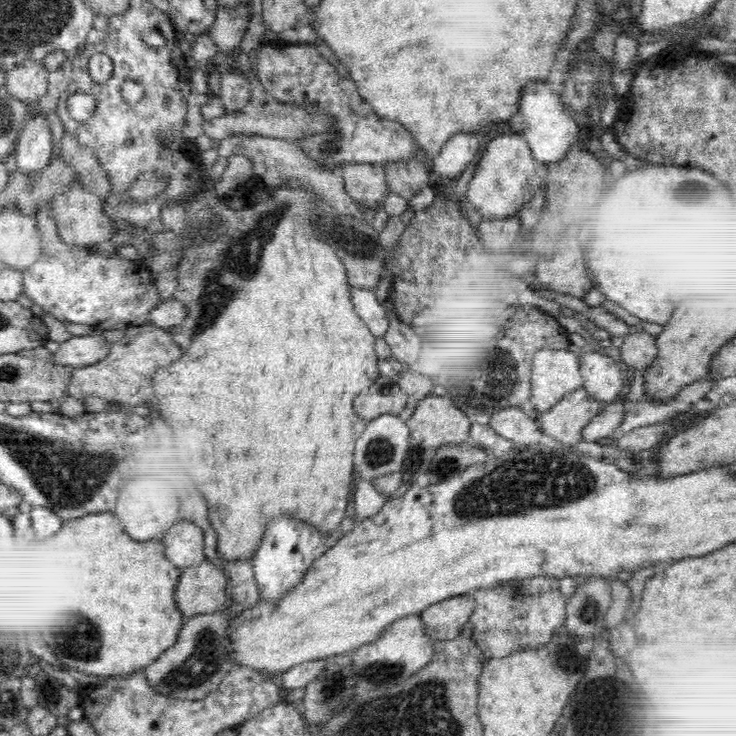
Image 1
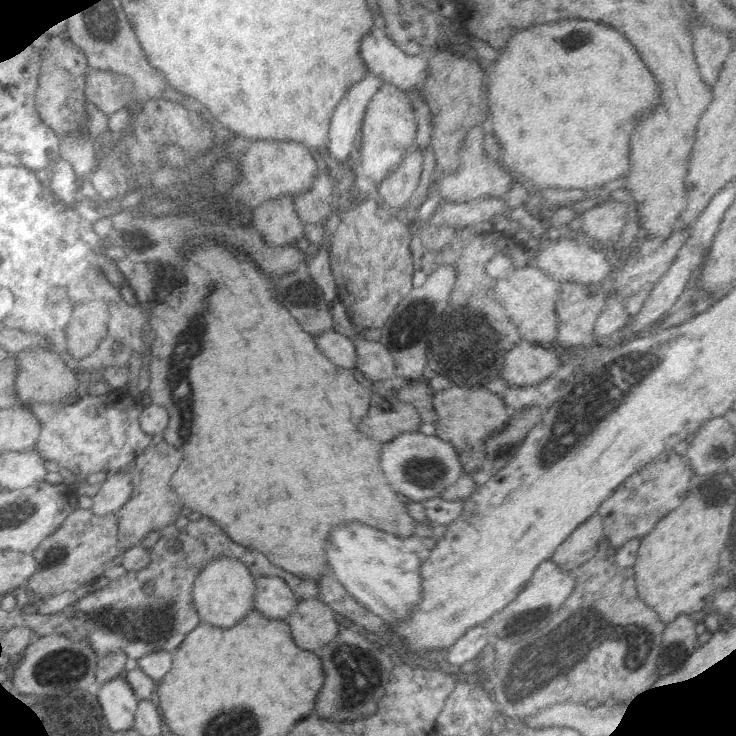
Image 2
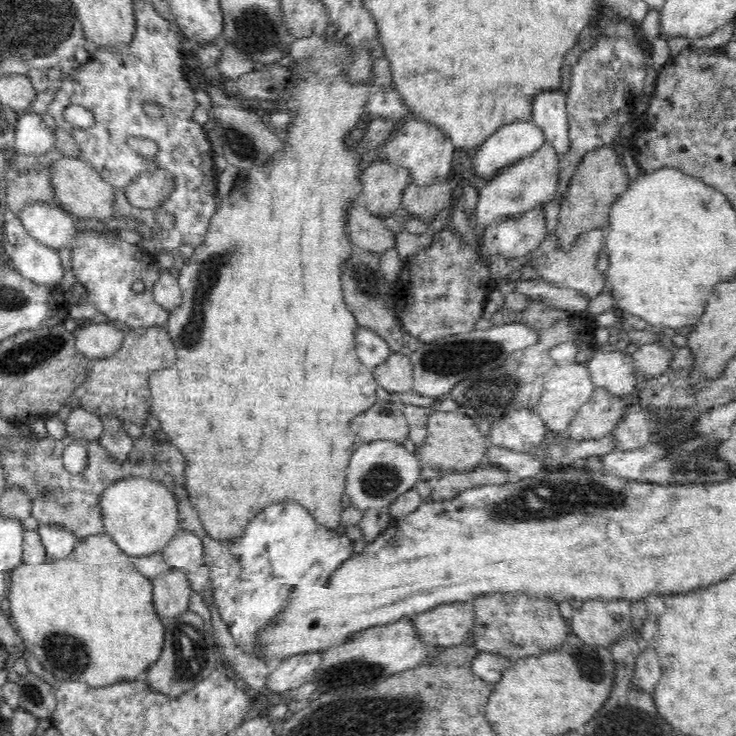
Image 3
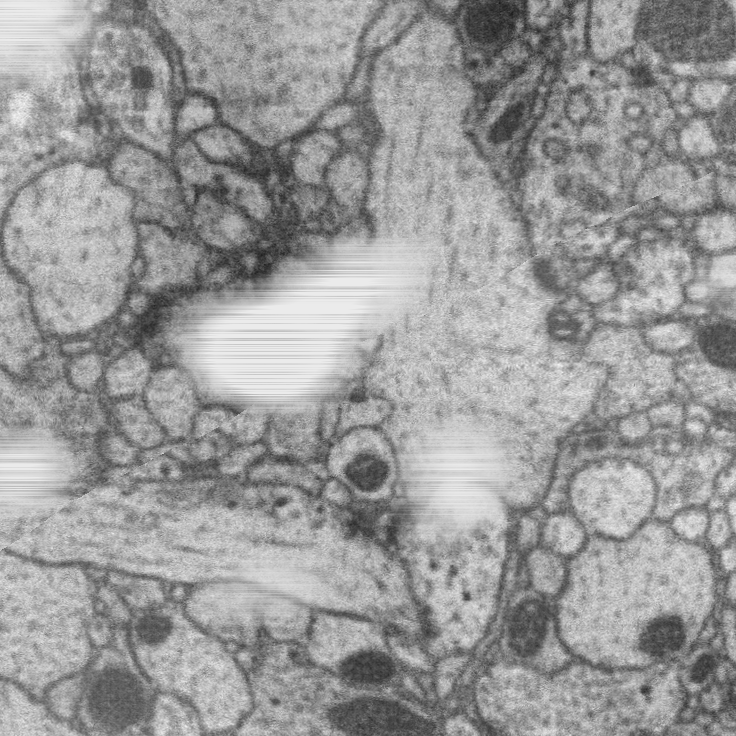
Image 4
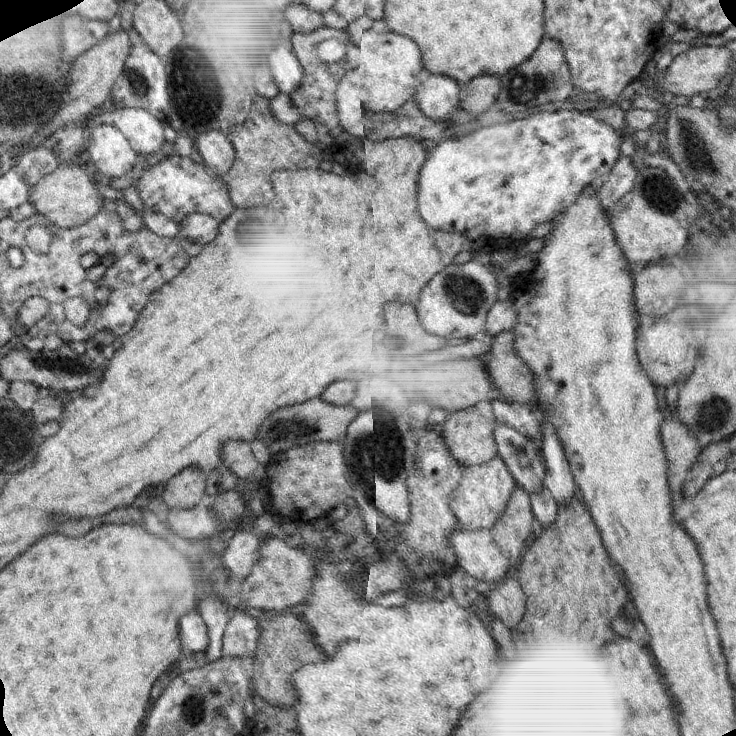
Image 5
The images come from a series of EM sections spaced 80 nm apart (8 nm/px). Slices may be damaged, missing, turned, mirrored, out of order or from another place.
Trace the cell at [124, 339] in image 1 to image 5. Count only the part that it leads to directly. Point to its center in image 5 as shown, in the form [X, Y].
[262, 143]

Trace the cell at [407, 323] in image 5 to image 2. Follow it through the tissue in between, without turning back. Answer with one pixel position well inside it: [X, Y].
[391, 416]

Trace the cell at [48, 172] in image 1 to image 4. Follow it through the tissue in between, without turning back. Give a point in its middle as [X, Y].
[733, 192]

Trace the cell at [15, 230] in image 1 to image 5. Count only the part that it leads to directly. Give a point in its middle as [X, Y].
[113, 154]

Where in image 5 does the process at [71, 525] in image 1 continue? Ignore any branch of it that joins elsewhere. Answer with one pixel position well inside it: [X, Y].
[468, 2]

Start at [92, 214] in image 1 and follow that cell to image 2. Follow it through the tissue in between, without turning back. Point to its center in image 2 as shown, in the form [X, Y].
[43, 377]

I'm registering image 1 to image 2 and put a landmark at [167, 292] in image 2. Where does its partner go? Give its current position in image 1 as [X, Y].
[241, 194]

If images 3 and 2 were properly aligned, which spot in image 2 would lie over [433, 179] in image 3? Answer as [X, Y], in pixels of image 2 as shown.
[315, 185]

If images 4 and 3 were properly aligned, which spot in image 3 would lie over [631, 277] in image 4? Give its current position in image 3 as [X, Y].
[139, 281]

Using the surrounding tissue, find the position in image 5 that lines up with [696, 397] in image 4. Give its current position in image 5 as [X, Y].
[249, 92]

